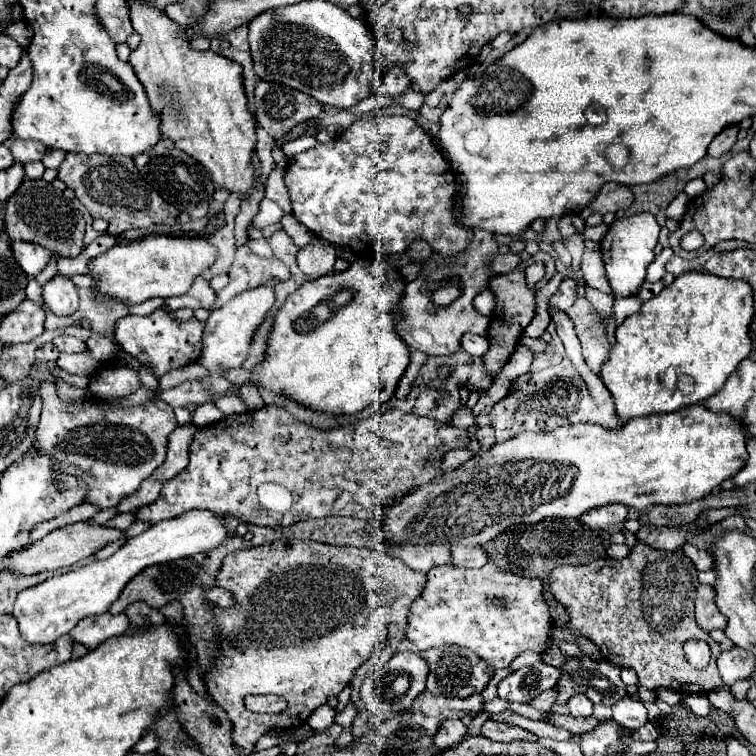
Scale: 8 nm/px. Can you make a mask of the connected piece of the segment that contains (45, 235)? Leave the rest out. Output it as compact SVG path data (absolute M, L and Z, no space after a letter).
M24 179L22 185L10 195L6 201L6 233L10 239L30 241L46 247L48 251L54 251L62 257L76 257L82 251L84 241L84 219L80 211L64 197L62 191L54 189L46 181L32 181Z

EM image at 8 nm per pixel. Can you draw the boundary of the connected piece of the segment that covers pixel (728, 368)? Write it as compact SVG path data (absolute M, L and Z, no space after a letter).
M698 271L682 273L656 297L644 301L640 311L630 315L616 329L616 347L610 351L610 361L606 361L600 371L600 377L604 375L604 385L616 401L620 419L626 423L634 417L670 413L688 405L704 403L704 399L716 395L728 381L730 373L738 367L738 363L746 359L754 349L750 333L752 319L754 299L748 281L724 279Z

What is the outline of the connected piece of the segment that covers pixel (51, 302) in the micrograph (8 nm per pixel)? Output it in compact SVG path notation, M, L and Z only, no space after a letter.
M54 275L44 287L42 297L48 309L52 309L56 315L70 315L78 309L78 293L72 279L64 275Z

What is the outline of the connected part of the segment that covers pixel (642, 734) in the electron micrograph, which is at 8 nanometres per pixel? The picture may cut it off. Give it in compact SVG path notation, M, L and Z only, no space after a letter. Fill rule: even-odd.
M646 723L638 729L632 729L630 735L628 735L632 741L642 741L642 743L648 743L648 741L656 741L658 739L658 729L654 727L654 723Z

